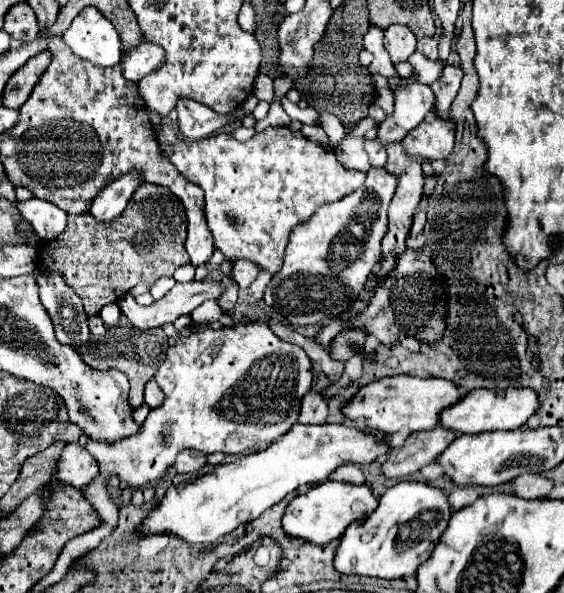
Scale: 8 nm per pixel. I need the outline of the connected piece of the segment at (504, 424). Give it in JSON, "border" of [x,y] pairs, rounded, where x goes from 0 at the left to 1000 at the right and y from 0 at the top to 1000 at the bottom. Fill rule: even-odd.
{"border":[[[901,654],[901,658],[837,658],[823,664],[805,688],[787,688],[780,695],[780,718],[819,728],[819,732],[851,732],[851,728],[872,728],[872,725],[915,725],[922,722],[950,691],[954,691],[954,671],[950,661],[940,654]]]}

